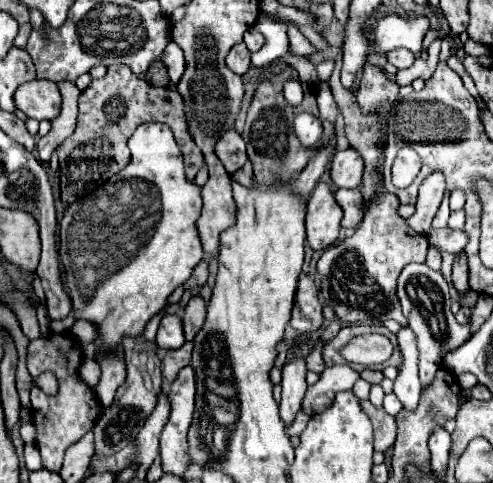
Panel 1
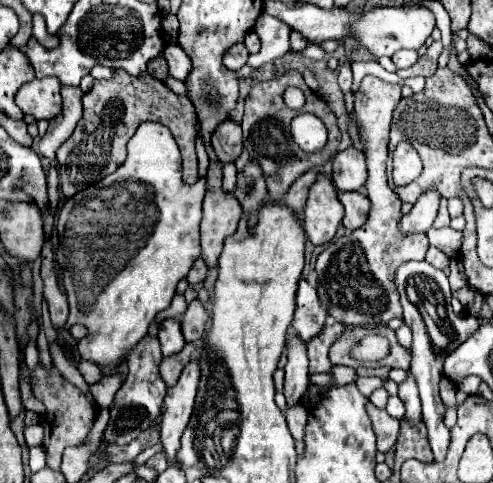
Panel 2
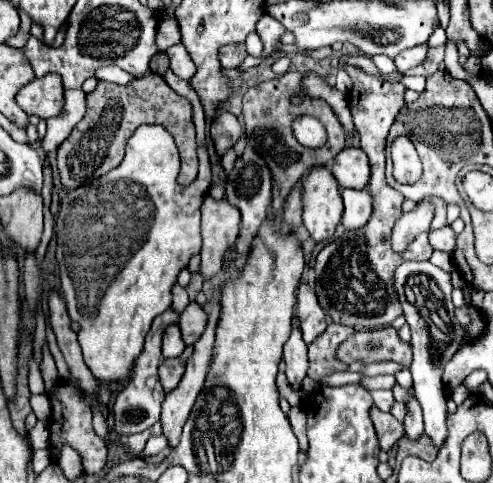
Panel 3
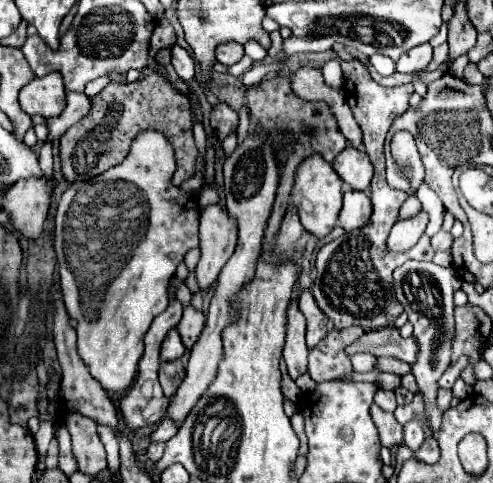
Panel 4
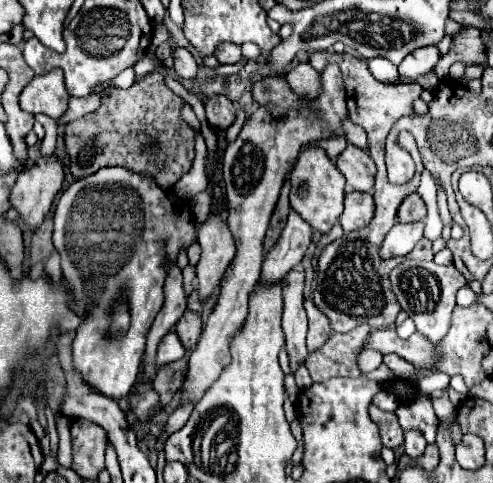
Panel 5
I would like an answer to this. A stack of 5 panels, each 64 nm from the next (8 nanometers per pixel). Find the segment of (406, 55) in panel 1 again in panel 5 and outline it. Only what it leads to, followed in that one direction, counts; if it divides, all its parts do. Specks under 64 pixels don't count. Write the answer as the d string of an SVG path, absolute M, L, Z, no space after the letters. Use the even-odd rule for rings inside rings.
M436 46L416 48L398 64L398 72L400 72L400 76L416 78L420 74L430 72L438 64L438 60L440 60L440 54L438 54Z

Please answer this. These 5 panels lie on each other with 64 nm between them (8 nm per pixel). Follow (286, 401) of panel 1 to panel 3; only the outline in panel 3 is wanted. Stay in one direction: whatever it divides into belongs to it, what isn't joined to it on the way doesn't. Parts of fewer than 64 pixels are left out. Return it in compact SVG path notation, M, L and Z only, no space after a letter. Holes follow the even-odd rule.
M296 318L292 322L292 334L288 338L288 342L284 344L284 362L286 362L286 376L288 376L288 384L294 390L302 388L302 380L306 378L306 370L308 370L308 346L302 340L302 332L300 326L296 324Z

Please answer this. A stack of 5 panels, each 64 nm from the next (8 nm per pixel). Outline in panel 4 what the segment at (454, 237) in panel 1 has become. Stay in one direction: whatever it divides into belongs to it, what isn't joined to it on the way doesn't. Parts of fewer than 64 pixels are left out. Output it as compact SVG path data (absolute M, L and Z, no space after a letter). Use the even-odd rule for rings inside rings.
M440 230L438 234L434 234L432 238L430 238L430 242L432 242L432 248L438 252L438 250L450 250L450 246L452 246L452 242L454 242L454 236L450 234L450 232L444 232L444 230Z

